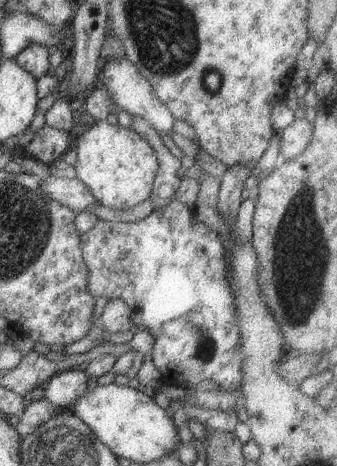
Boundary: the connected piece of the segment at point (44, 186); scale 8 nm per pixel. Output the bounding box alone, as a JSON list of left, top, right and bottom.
[40,175,99,212]

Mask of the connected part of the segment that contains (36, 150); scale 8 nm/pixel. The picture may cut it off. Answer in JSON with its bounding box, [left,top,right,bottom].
[23,125,74,165]

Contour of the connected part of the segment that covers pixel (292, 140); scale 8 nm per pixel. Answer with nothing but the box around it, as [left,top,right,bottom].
[278,119,312,162]

